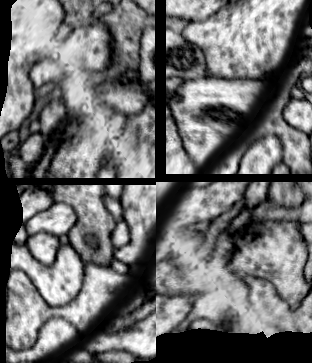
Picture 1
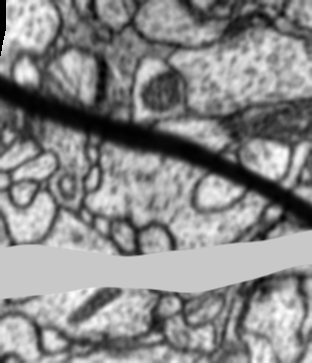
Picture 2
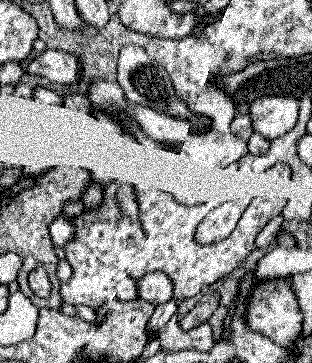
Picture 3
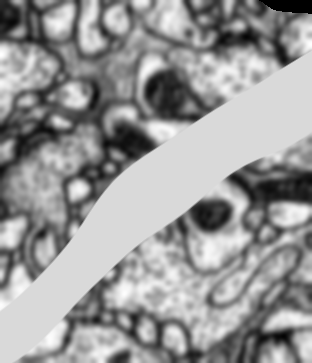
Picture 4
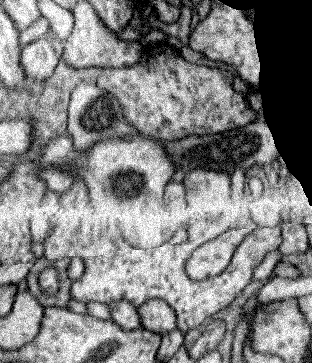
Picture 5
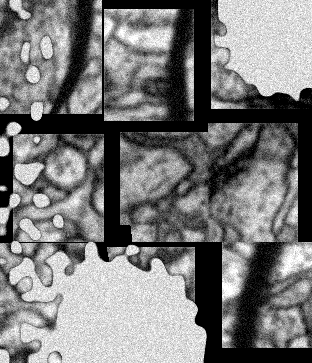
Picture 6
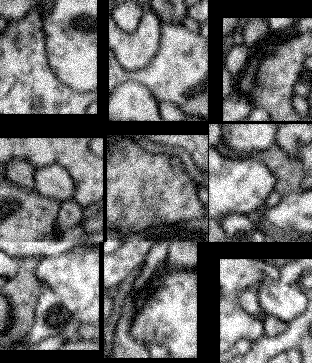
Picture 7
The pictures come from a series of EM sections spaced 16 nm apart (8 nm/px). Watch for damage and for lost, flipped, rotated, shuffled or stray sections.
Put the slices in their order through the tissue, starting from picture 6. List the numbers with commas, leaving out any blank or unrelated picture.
6, 7, 1, 2, 5, 3, 4

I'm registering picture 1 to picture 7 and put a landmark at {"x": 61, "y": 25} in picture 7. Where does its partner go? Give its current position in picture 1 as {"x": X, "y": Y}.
{"x": 193, "y": 113}

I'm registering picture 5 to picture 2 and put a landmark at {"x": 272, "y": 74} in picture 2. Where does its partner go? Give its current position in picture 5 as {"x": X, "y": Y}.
{"x": 197, "y": 106}

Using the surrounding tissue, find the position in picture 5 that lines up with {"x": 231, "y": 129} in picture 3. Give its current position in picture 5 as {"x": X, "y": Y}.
{"x": 165, "y": 195}

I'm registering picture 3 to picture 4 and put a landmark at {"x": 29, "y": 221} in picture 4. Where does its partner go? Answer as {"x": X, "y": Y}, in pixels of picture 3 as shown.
{"x": 19, "y": 259}

